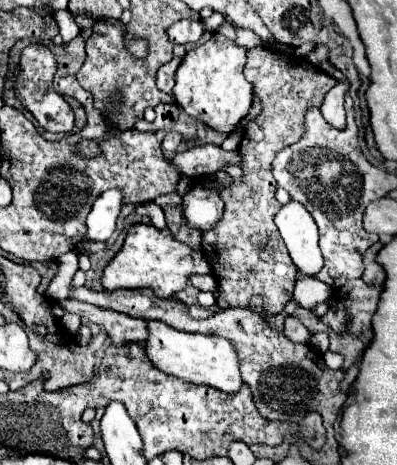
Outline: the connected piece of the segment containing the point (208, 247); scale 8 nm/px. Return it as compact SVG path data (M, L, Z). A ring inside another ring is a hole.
M266 46L248 50L244 76L252 82L262 104L262 112L244 128L244 138L240 142L240 152L244 156L244 178L234 180L232 186L224 190L224 216L214 228L202 234L202 254L214 270L214 278L218 280L218 304L222 308L246 308L250 306L250 298L260 294L266 300L266 312L278 314L292 298L298 270L274 224L280 204L274 198L276 180L272 178L270 166L278 150L300 140L304 130L304 112L310 106L320 106L326 92L336 86L336 80L324 74L318 66L310 64L306 58L296 54L290 56ZM260 244L268 244L272 252L258 252Z

